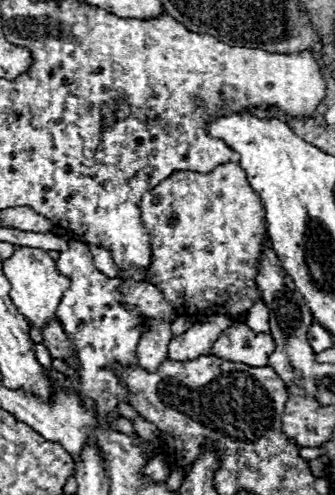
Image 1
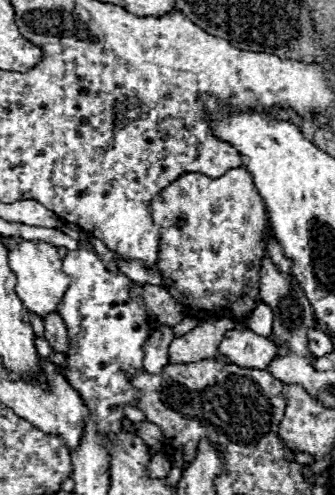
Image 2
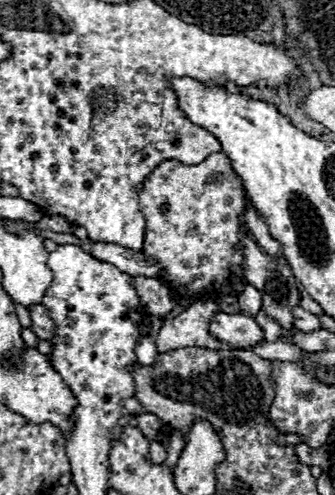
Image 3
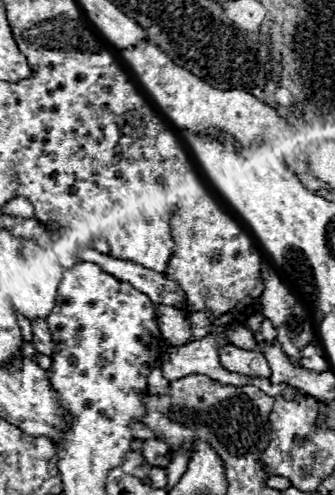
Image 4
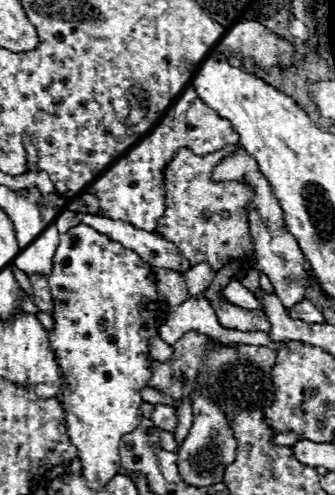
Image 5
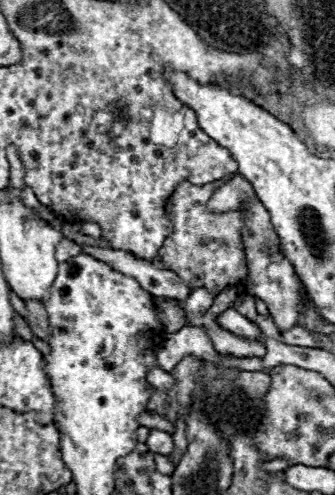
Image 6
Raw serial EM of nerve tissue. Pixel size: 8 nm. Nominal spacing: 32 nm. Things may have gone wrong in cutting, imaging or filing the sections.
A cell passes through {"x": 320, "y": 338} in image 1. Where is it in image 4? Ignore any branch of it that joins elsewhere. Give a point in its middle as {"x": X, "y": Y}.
{"x": 309, "y": 360}

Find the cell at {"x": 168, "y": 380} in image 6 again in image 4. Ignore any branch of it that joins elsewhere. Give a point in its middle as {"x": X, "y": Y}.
{"x": 157, "y": 386}

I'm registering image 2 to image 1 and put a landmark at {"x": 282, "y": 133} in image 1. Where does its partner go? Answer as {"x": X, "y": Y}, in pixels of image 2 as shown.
{"x": 294, "y": 138}

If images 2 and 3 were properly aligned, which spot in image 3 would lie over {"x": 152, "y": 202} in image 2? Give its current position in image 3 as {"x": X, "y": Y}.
{"x": 135, "y": 190}

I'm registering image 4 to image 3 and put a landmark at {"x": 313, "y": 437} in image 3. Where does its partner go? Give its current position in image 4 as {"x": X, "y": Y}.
{"x": 306, "y": 483}

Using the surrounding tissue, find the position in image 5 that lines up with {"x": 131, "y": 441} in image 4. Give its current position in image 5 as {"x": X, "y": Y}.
{"x": 139, "y": 405}

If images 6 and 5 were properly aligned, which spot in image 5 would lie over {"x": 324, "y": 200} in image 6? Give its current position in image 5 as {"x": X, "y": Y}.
{"x": 328, "y": 175}

